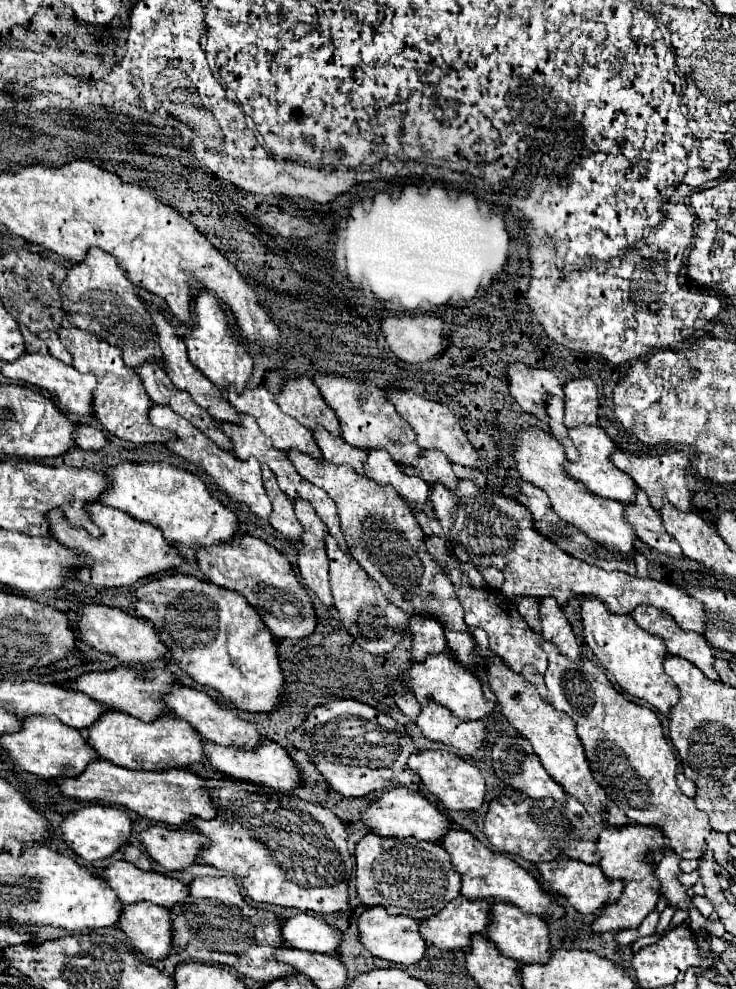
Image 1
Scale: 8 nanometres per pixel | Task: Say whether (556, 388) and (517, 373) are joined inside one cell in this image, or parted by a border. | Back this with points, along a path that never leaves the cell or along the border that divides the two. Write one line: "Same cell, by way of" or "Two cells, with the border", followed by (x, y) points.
Same cell, by way of (551, 387), (540, 377), (521, 382)

